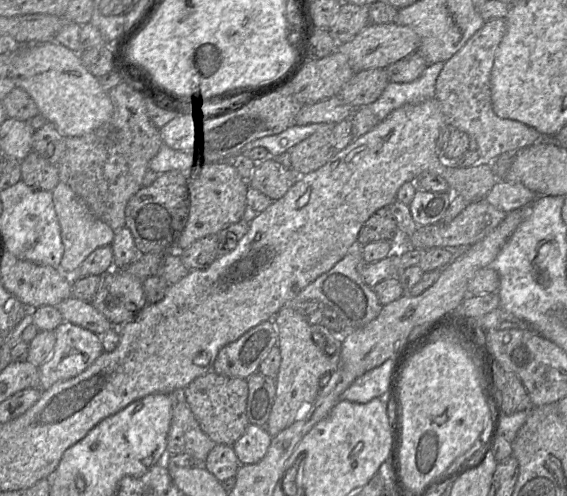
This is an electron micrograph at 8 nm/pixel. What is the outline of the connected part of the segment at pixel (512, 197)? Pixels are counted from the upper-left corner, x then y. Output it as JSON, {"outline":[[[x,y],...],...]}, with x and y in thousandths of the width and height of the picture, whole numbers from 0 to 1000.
{"outline":[[[878,363],[854,401],[878,423],[898,429],[938,411],[947,397],[919,369]]]}

